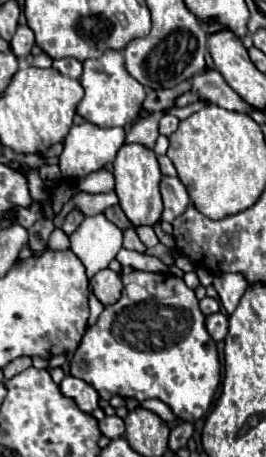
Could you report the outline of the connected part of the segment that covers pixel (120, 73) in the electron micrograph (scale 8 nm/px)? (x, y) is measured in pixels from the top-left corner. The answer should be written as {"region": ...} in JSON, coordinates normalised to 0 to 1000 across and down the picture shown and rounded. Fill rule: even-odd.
{"region":[[[398,109],[376,131],[323,131],[301,184],[316,193],[316,214],[293,228],[293,249],[316,263],[391,280],[496,271],[496,263],[526,249],[526,223],[549,214],[541,188],[481,162],[466,123],[444,109]]]}

